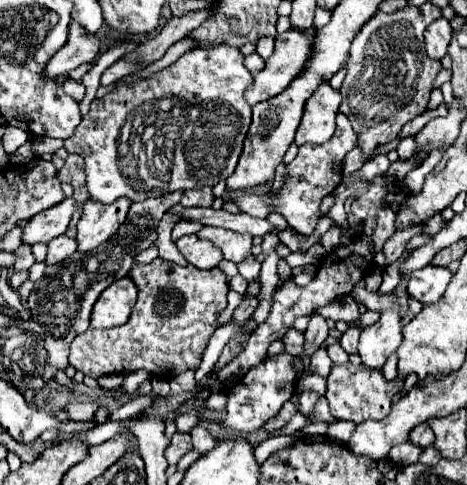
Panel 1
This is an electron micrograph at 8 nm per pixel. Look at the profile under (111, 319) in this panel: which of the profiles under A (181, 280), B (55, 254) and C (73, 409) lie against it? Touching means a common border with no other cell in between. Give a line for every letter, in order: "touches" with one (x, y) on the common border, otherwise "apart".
A: touches (130, 311)
B: apart
C: apart

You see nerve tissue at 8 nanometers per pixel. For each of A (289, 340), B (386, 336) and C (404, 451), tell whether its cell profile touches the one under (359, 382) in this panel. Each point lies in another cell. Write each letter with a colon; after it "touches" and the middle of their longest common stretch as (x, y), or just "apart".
A: apart
B: touches (370, 369)
C: apart

